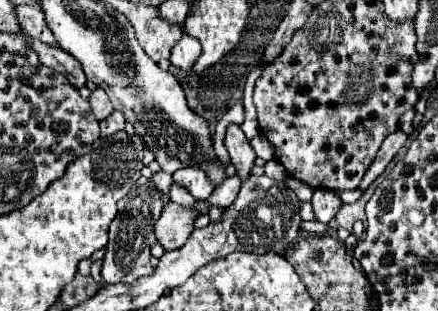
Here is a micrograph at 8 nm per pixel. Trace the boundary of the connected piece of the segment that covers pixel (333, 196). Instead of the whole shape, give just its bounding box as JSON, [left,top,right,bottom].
[312,189,342,223]

